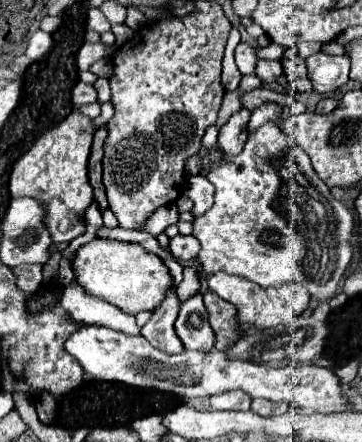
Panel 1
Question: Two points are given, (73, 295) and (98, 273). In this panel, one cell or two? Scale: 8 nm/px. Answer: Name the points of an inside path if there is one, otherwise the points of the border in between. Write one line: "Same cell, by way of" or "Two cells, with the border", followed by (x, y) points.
Two cells, with the border (75, 281), (88, 295), (103, 299), (115, 305), (124, 313), (135, 316)

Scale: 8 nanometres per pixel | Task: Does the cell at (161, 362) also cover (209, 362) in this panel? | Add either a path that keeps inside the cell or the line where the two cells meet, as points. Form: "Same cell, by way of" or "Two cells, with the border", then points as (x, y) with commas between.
Same cell, by way of (183, 372)

